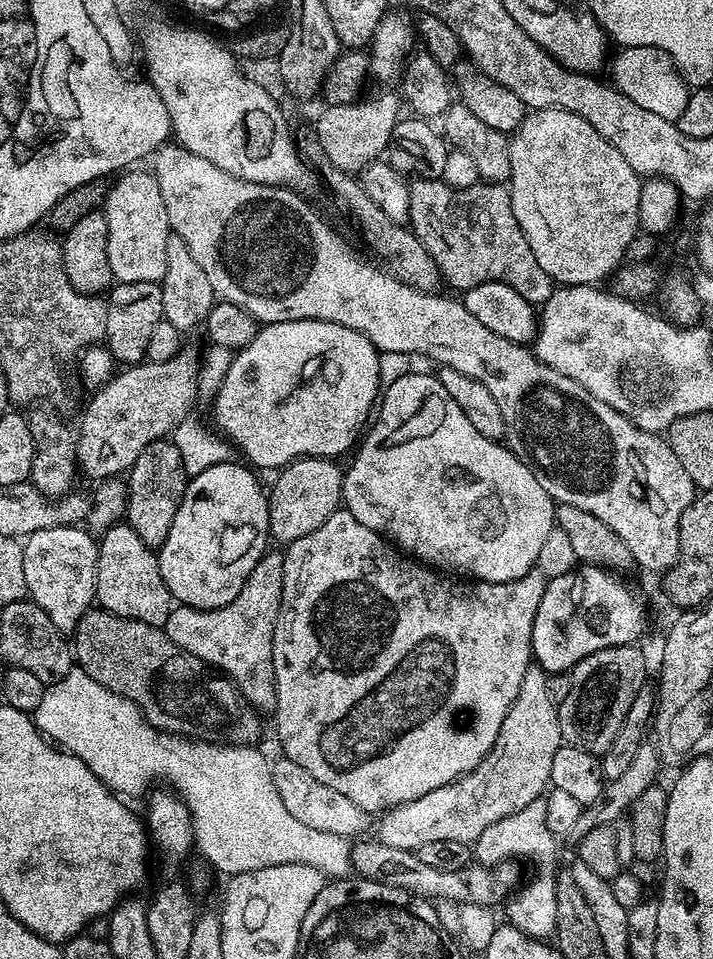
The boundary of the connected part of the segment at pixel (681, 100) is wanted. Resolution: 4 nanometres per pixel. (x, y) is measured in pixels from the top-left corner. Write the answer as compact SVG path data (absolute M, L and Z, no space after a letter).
M658 47L623 48L612 66L612 84L636 106L677 123L688 101L689 87L676 69L670 54Z

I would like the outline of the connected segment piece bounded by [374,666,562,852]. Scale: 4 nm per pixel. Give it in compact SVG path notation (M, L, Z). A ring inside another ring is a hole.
M529 666L526 674L522 678L522 686L518 686L518 698L514 698L514 702L510 706L510 714L506 714L506 722L502 722L502 730L498 730L498 738L494 742L492 749L484 755L484 761L466 776L450 782L446 786L438 786L438 790L430 790L430 794L422 794L422 798L414 798L414 802L409 804L395 805L383 813L379 817L380 825L374 833L375 839L386 846L394 846L401 848L407 852L419 850L422 846L427 846L430 842L442 842L450 840L453 842L466 842L469 846L475 845L476 839L482 834L482 830L486 830L486 826L492 826L494 822L498 822L502 818L506 818L506 814L512 814L522 808L522 806L530 805L533 801L541 799L545 795L546 789L550 784L550 766L554 763L554 754L558 754L558 750L562 747L560 739L560 718L558 715L558 706L550 698L550 681L543 668L539 666Z

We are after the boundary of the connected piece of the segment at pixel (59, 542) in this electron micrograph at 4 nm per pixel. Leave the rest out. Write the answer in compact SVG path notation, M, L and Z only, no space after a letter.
M54 526L50 530L31 532L23 541L22 547L22 570L26 570L27 599L42 606L50 622L54 622L60 632L75 633L80 619L96 604L97 537L80 526Z

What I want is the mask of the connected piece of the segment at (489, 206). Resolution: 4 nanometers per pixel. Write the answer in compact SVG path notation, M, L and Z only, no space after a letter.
M413 179L410 184L410 214L407 223L422 246L434 258L445 285L467 290L482 282L502 282L518 290L526 302L542 306L552 297L554 282L538 266L510 202L507 187L500 182L481 182L469 188L451 188L439 180Z

